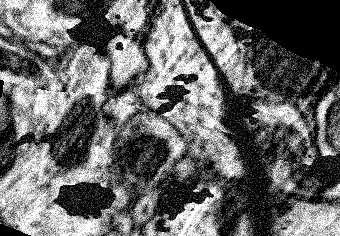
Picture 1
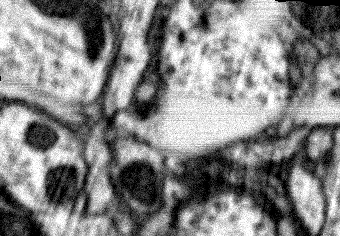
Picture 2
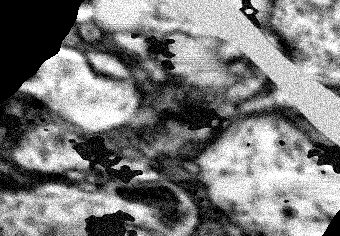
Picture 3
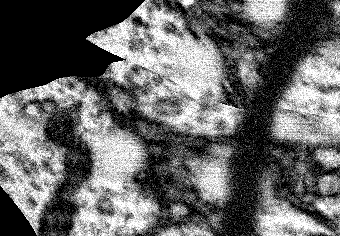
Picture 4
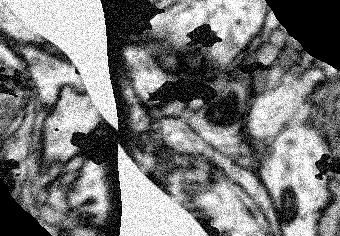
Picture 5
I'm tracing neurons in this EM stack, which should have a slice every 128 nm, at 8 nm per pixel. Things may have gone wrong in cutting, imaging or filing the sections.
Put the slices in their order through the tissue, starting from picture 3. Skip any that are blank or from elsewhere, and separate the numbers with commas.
3, 4, 5, 2, 1

